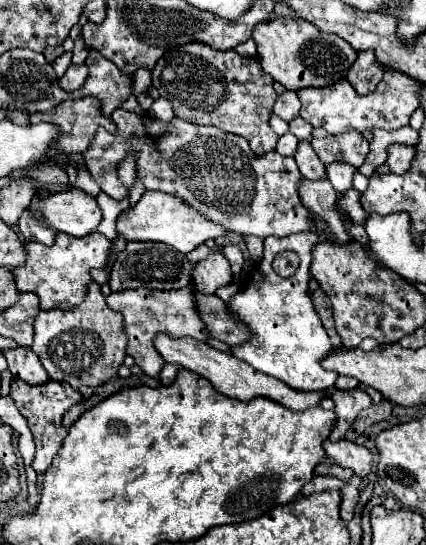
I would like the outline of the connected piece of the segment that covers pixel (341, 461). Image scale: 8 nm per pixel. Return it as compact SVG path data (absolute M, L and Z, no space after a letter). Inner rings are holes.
M326 439L324 451L334 463L342 467L350 467L358 477L362 477L362 489L368 484L368 476L372 471L372 453L364 445L350 443L346 439L340 439L340 441Z

